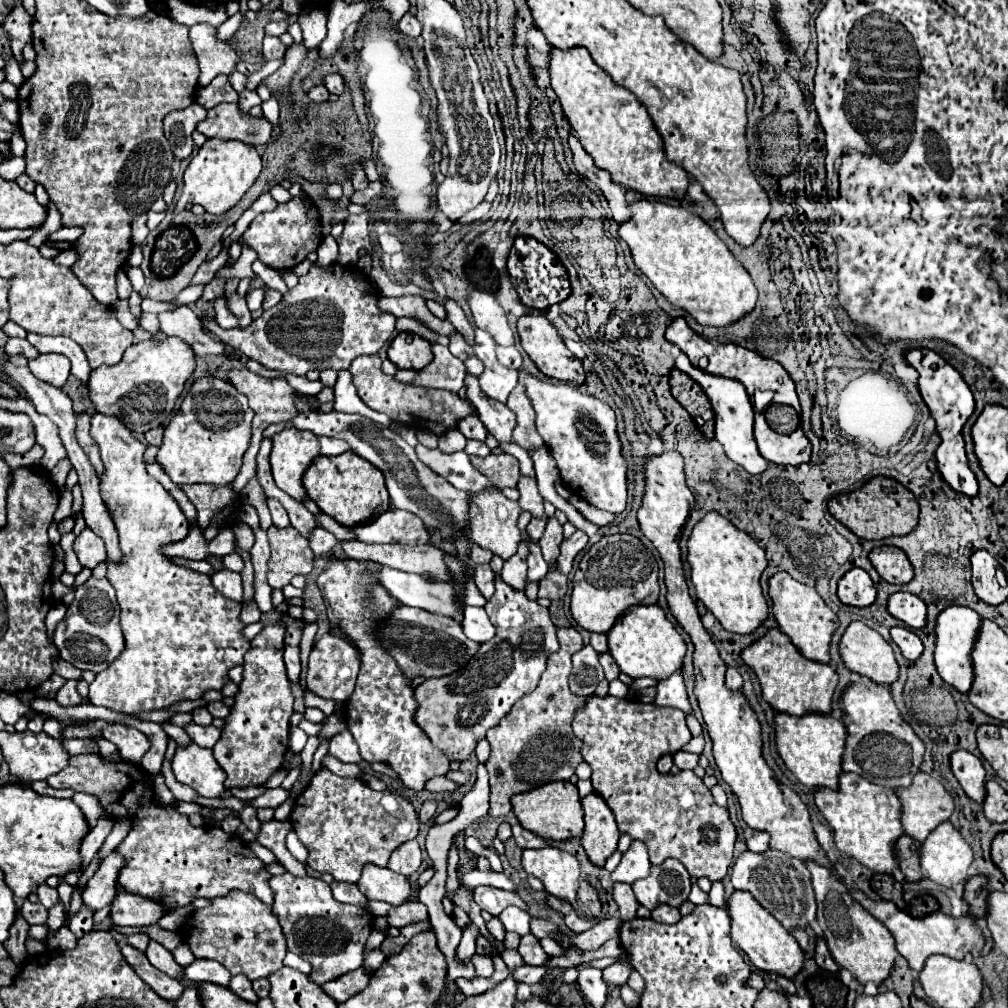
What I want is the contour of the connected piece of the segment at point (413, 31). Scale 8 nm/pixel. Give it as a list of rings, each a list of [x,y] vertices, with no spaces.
[[[404,14],[404,18],[400,20],[398,26],[400,26],[400,32],[408,38],[418,38],[420,36],[420,22],[412,14]]]

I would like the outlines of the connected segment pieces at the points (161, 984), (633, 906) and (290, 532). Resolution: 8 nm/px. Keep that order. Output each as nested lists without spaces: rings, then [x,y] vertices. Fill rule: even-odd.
[[[128,946],[128,948],[122,948],[122,956],[124,956],[126,962],[134,968],[134,972],[136,972],[158,996],[162,996],[162,998],[166,998],[166,1000],[170,1000],[170,1002],[176,1002],[176,1000],[180,998],[180,992],[184,990],[184,986],[182,986],[178,980],[174,980],[174,978],[166,976],[164,972],[156,970],[156,968],[148,962],[148,958],[146,958],[144,952],[140,952],[140,950]]]
[[[614,884],[612,898],[618,904],[618,912],[620,912],[620,918],[624,922],[636,918],[636,910],[638,910],[640,904],[638,904],[632,888],[628,888],[628,884]]]
[[[268,528],[270,538],[270,560],[268,560],[268,584],[272,588],[284,588],[298,574],[306,576],[314,566],[314,552],[310,544],[296,528]]]

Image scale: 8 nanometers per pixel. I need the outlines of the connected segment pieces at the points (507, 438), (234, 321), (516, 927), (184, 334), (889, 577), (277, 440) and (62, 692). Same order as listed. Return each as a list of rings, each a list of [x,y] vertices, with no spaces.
[[[466,376],[466,388],[468,388],[468,400],[472,400],[472,404],[476,404],[476,412],[480,412],[480,420],[486,426],[486,430],[498,440],[498,442],[514,442],[512,438],[512,430],[516,428],[516,416],[514,412],[506,406],[500,404],[488,396],[484,396],[484,392],[480,392],[480,386],[476,384],[476,376]]]
[[[222,297],[214,301],[214,308],[216,313],[216,321],[221,328],[232,329],[238,327],[238,319],[229,312],[225,302],[221,303]]]
[[[506,908],[498,918],[508,932],[516,932],[520,936],[526,936],[530,932],[530,914],[520,908]]]
[[[180,306],[176,312],[158,314],[158,318],[162,332],[166,336],[176,336],[184,340],[194,350],[194,354],[224,354],[226,346],[204,332],[200,318],[188,306]]]
[[[878,546],[870,552],[870,562],[882,580],[890,584],[908,584],[914,576],[906,554],[896,546]]]
[[[288,424],[288,428],[278,432],[272,440],[274,448],[270,464],[276,484],[296,502],[304,502],[308,494],[302,486],[302,474],[320,454],[318,438],[308,430],[298,430],[292,424]]]
[[[68,680],[56,694],[56,702],[60,706],[78,706],[78,704],[86,704],[88,698],[82,698],[78,692],[76,692],[76,680]]]

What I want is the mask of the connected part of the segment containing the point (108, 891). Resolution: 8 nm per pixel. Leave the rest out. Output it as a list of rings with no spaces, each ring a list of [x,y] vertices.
[[[112,850],[100,864],[98,872],[90,878],[82,900],[84,904],[88,904],[94,910],[100,910],[104,906],[108,906],[114,896],[116,896],[116,882],[118,882],[118,874],[120,870],[126,866],[124,856],[118,850]]]

